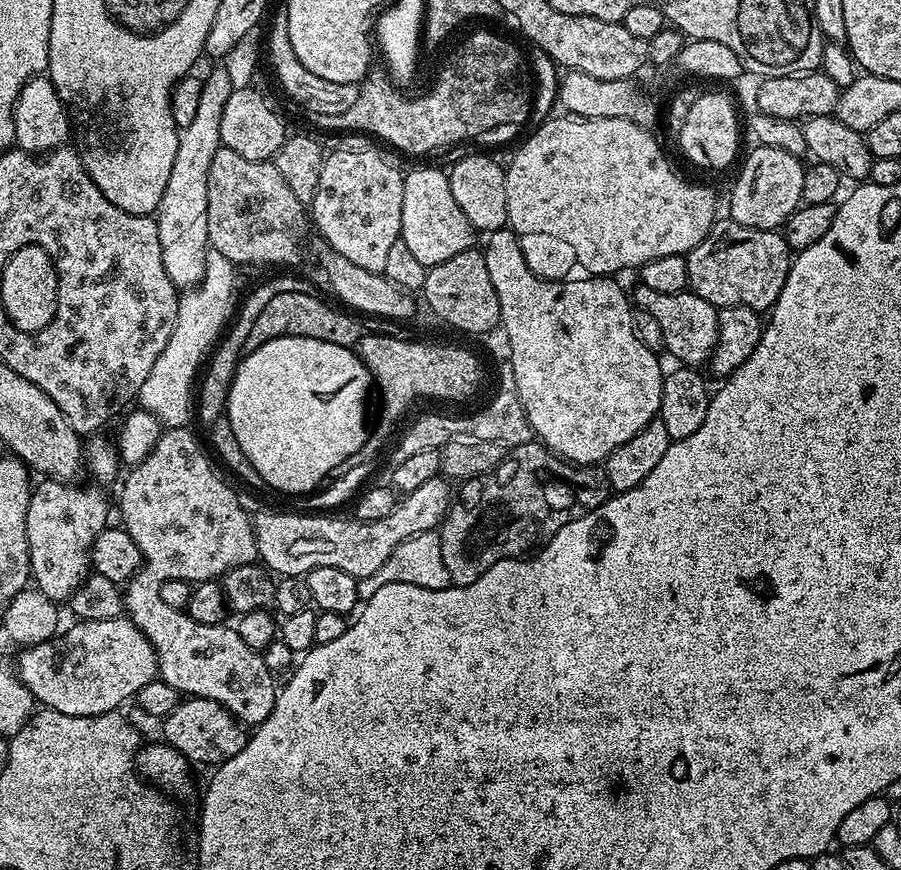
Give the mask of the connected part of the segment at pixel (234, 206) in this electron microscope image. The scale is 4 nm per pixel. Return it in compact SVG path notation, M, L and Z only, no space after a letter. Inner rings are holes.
M221 146L210 162L210 178L206 183L206 218L209 219L210 248L225 256L236 266L241 264L296 264L300 260L300 243L304 231L310 228L305 205L290 191L290 186L278 174L275 163L242 158L234 150Z

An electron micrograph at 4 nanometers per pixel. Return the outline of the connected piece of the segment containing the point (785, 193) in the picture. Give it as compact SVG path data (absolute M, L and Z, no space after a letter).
M757 143L752 153L748 157L743 157L742 163L739 165L740 173L736 176L736 181L732 184L732 193L728 196L728 212L727 215L734 222L738 222L742 226L750 226L754 230L773 230L783 229L784 223L790 218L790 214L794 214L803 201L802 184L804 178L805 161L799 156L788 153L784 149L776 146L768 146Z

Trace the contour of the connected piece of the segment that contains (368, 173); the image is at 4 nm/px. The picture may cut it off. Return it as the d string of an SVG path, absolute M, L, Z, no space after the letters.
M375 147L364 152L329 151L324 157L318 190L310 205L311 223L324 235L323 243L342 254L342 258L354 262L354 266L362 266L362 270L383 273L390 246L400 239L403 185L404 172L396 169Z

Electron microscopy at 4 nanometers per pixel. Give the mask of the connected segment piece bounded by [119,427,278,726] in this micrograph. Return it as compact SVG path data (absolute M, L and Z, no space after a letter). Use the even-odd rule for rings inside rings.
M187 427L167 428L161 431L154 450L145 460L131 469L120 488L119 523L134 538L134 546L140 551L140 571L123 589L124 611L146 634L150 646L156 652L159 679L188 698L201 696L218 702L228 709L245 726L255 726L264 721L274 710L278 684L272 681L274 672L267 668L263 655L246 646L235 627L215 624L206 626L194 622L187 611L171 608L162 602L160 587L167 580L199 582L223 577L225 572L240 564L250 564L257 559L256 535L252 529L253 517L240 505L236 492L216 473L213 457L204 453L194 433Z

